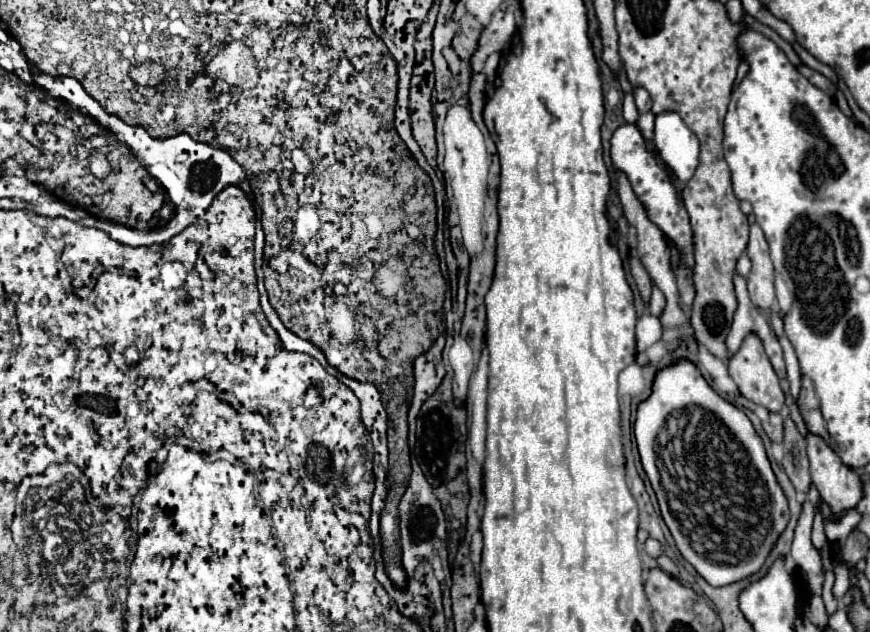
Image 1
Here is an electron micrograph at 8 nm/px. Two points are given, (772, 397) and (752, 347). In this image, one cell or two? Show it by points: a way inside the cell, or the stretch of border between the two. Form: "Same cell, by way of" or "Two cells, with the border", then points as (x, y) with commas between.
Same cell, by way of (767, 371)

